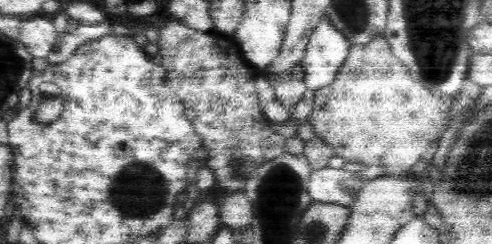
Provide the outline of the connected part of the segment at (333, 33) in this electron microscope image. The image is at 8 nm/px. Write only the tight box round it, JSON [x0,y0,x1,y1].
[300,17,351,90]

